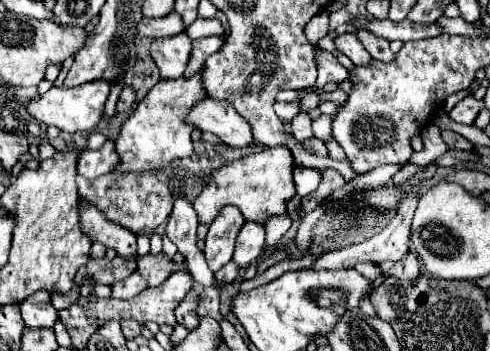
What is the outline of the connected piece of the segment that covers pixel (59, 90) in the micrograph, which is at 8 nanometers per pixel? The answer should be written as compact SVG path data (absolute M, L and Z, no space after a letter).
M93 81L85 83L79 87L51 87L45 95L37 95L31 99L23 101L23 107L29 115L33 115L39 123L45 125L55 125L57 129L65 133L75 133L75 131L93 131L103 115L103 105L109 95L111 83L105 81Z

